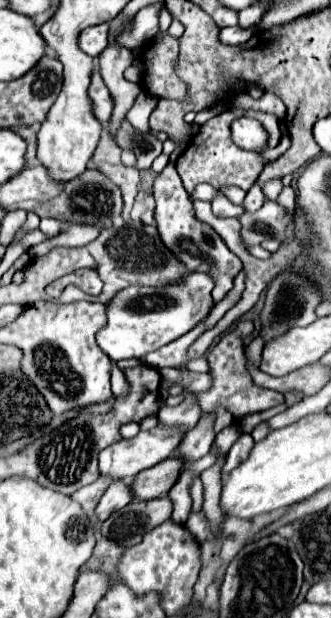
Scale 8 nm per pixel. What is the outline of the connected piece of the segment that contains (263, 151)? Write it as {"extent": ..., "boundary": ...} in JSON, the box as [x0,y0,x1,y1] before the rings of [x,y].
{"extent":[231,118,289,166],"boundary":[[[239,118],[231,124],[233,130],[233,142],[243,150],[259,152],[265,160],[265,166],[275,162],[287,148],[289,148],[289,136],[283,138],[283,142],[277,148],[267,148],[267,130],[253,118]]]}

